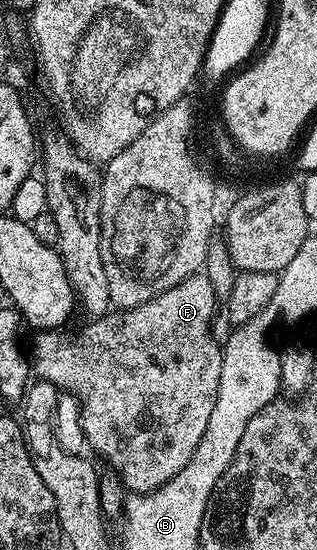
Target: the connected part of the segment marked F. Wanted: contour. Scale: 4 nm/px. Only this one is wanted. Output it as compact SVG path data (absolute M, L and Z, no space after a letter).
M204 273L191 275L186 281L174 285L174 289L166 289L166 293L158 293L150 301L146 301L137 307L127 309L116 309L111 313L100 316L85 322L81 329L80 336L75 339L67 335L67 330L57 329L54 331L36 331L33 334L32 347L30 343L30 362L36 379L46 379L54 384L61 392L76 395L80 402L80 431L84 439L109 463L111 470L120 476L121 483L129 492L145 495L147 491L157 491L159 487L166 485L179 471L183 469L194 457L194 451L198 449L202 435L206 433L206 425L210 422L210 413L214 410L214 401L218 401L218 381L222 377L222 357L224 352L221 344L216 344L212 336L212 314L218 307L218 300L215 297L214 288L210 285Z

